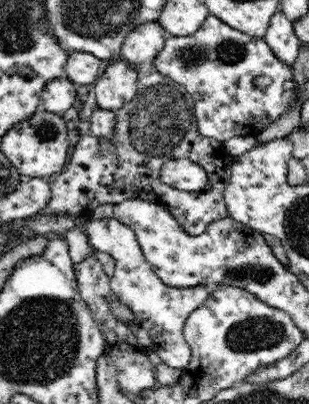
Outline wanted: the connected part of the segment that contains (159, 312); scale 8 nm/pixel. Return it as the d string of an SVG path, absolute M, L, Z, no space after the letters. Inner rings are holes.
M91 219L86 225L86 234L90 244L97 251L109 253L116 261L113 277L110 278L110 288L123 305L126 305L134 315L132 324L138 324L149 332L155 353L163 364L175 369L186 369L190 365L192 351L184 337L184 325L188 315L208 299L213 285L178 288L163 283L151 269L140 248L135 232L118 219Z

